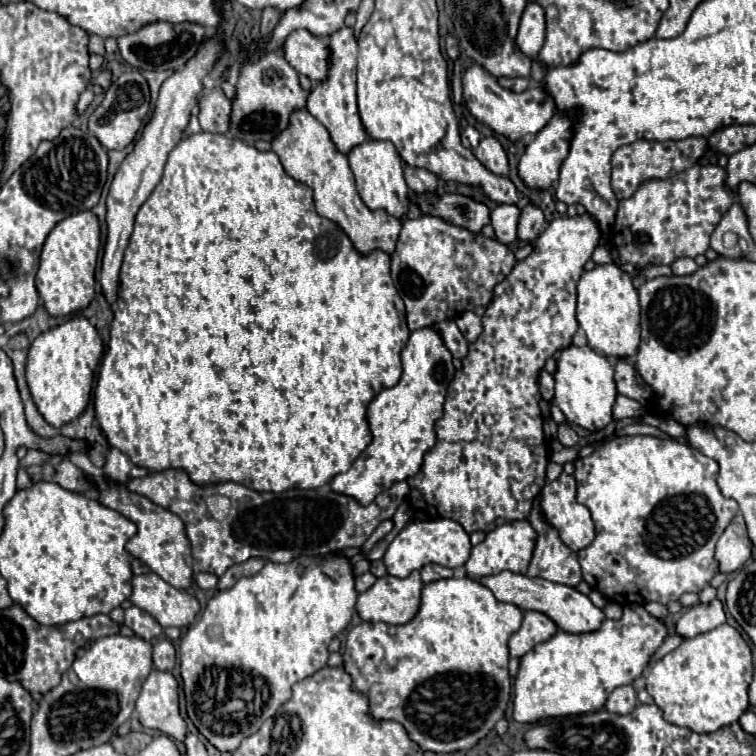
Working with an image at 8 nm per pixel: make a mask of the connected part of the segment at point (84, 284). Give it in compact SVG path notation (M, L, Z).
M90 210L64 218L48 234L40 254L36 288L50 316L56 318L56 316L74 314L78 310L84 310L90 304L90 300L93 300L96 292L94 270L96 270L100 246L100 224L96 214L92 214Z

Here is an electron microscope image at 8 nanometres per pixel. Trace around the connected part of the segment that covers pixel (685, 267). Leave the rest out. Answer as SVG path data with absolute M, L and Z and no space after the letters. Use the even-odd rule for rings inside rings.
M680 258L680 260L672 262L670 268L672 268L674 274L678 274L678 276L686 276L686 274L696 272L696 270L698 270L698 264L696 264L692 258Z

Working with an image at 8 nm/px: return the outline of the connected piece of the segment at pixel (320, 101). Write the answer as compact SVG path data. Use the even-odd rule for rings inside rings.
M340 28L340 32L334 32L330 36L330 68L328 68L328 76L326 80L318 82L310 94L308 94L308 100L306 100L306 110L316 118L320 120L326 130L330 132L330 138L332 142L336 144L336 148L340 152L348 152L352 150L354 146L362 144L368 134L362 126L362 120L360 120L360 114L358 114L358 106L356 106L356 58L358 58L358 44L356 44L356 36L354 36L354 28Z

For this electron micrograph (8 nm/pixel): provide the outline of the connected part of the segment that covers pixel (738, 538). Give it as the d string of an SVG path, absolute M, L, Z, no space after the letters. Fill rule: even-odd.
M740 514L734 516L734 520L728 524L724 534L720 536L714 556L718 562L718 572L722 574L732 574L750 560L752 542L748 540L746 524Z

